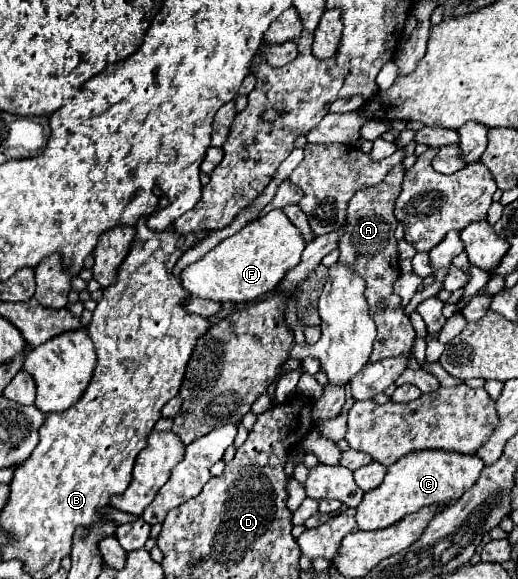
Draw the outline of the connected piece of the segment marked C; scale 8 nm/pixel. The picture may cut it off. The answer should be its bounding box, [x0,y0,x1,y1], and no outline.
[357,451,483,531]

